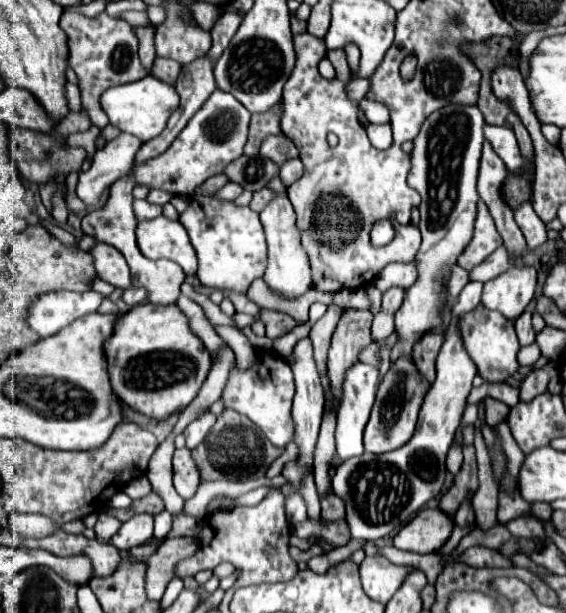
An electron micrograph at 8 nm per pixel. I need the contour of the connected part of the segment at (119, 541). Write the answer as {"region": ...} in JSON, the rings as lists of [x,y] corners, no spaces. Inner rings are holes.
{"region":[[[138,513],[126,523],[122,523],[120,531],[112,537],[112,545],[116,549],[132,549],[134,545],[142,545],[152,537],[154,531],[154,515],[150,513]]]}

